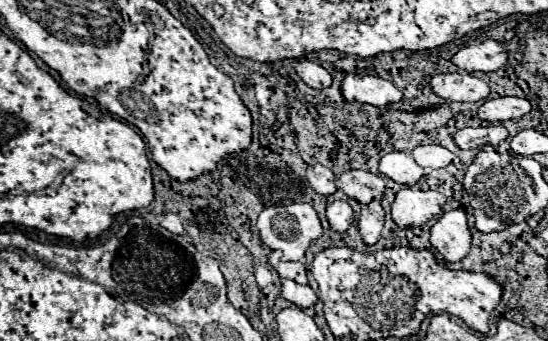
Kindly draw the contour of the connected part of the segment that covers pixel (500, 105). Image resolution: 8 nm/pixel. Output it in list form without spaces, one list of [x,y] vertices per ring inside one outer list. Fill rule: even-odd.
[[[501,96],[495,100],[485,100],[485,104],[477,110],[481,120],[487,122],[505,122],[525,116],[531,110],[531,104],[527,98],[519,96]]]

